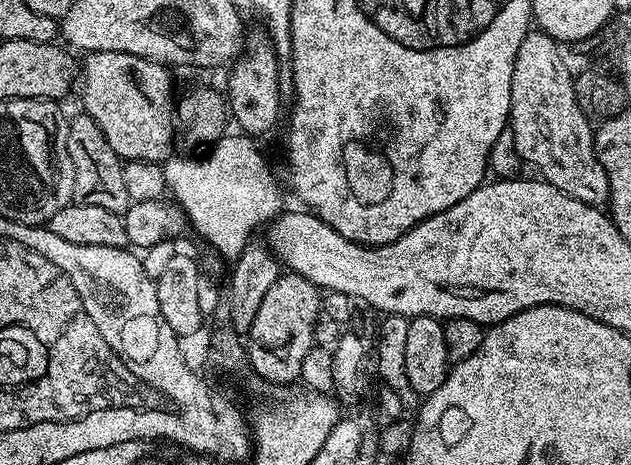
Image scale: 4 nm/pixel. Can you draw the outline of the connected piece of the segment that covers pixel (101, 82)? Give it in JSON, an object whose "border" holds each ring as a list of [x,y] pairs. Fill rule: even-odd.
{"border":[[[126,52],[85,53],[82,58],[82,82],[80,98],[84,101],[83,113],[92,117],[94,124],[102,128],[102,136],[114,148],[122,160],[129,162],[165,163],[174,154],[172,149],[172,130],[174,134],[174,94],[172,98],[172,78],[169,67],[162,62],[151,62]]]}

